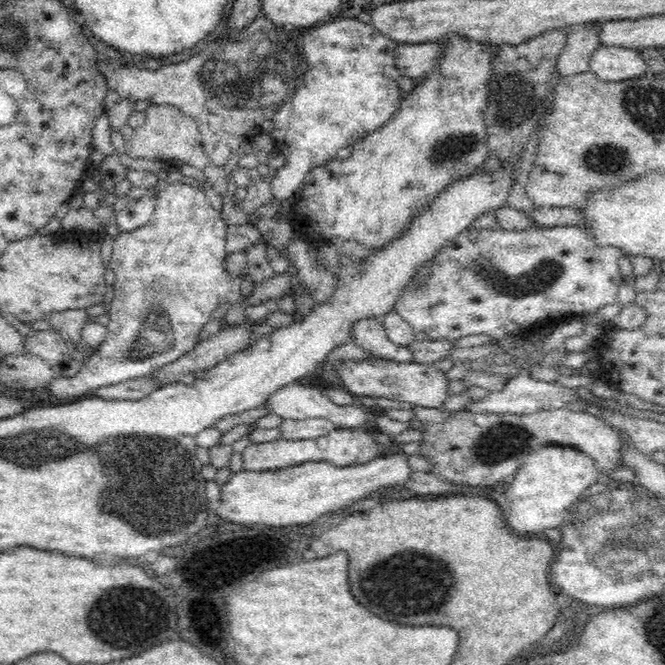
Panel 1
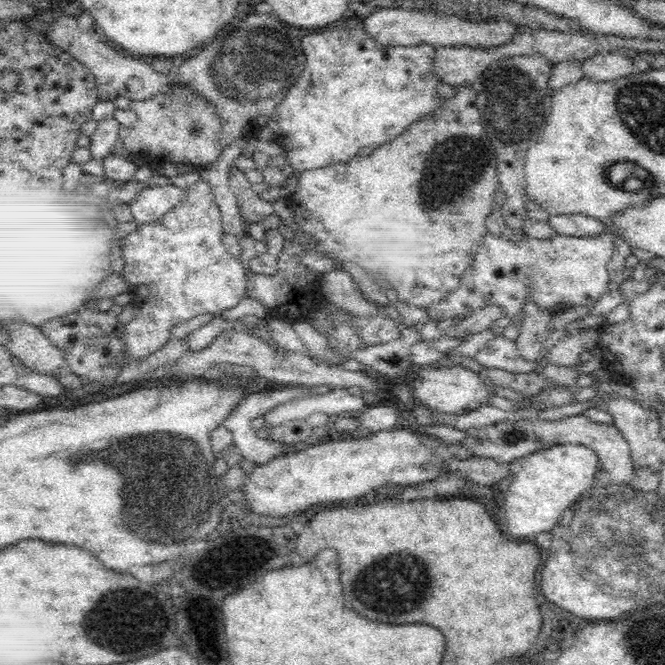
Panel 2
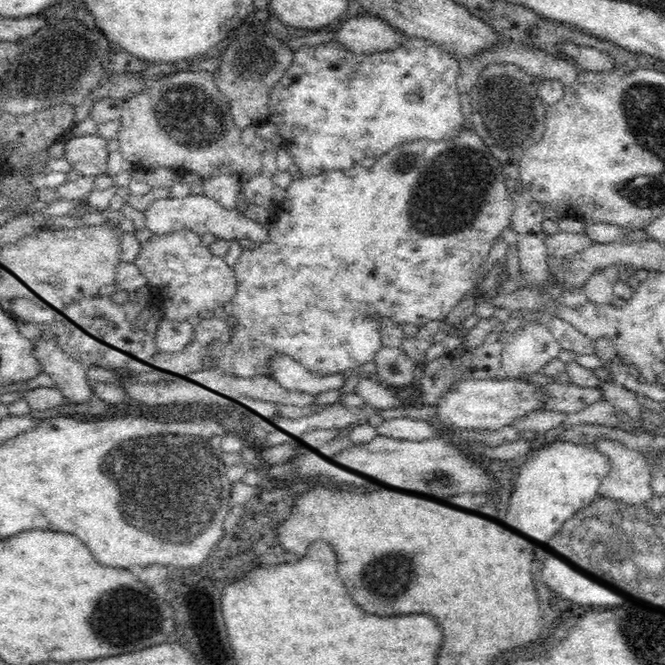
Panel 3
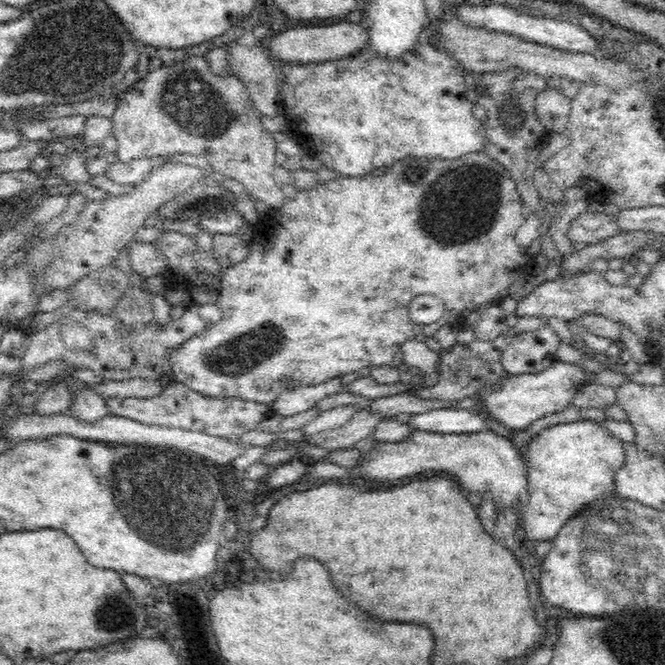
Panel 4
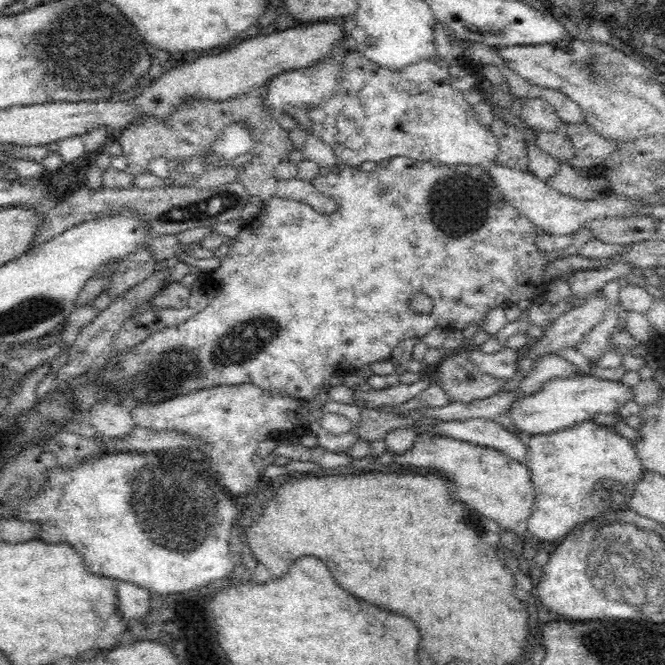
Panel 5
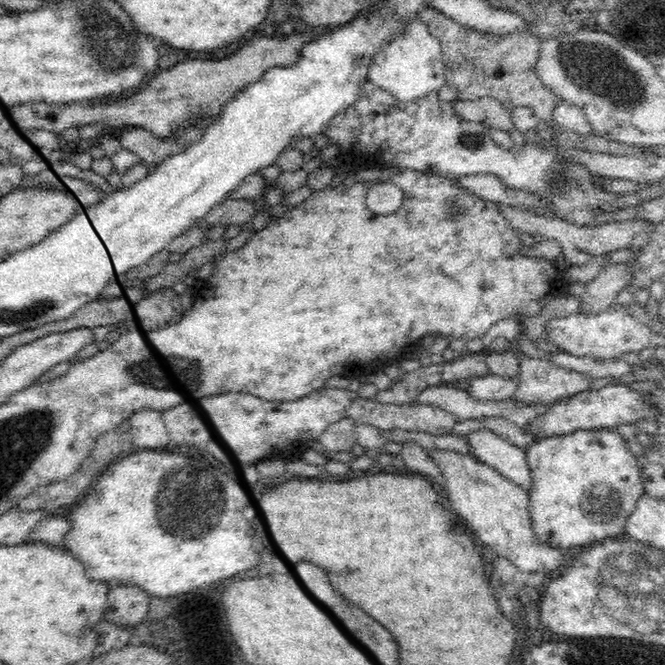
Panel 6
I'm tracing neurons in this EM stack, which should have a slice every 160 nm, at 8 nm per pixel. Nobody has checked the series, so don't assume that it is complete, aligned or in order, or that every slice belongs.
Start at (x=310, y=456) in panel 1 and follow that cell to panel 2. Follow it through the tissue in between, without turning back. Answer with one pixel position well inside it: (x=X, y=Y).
(x=255, y=404)

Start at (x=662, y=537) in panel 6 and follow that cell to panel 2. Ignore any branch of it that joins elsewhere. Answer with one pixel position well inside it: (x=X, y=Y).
(x=505, y=443)

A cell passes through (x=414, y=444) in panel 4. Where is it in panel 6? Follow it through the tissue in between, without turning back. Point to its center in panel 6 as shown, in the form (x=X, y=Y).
(x=496, y=511)

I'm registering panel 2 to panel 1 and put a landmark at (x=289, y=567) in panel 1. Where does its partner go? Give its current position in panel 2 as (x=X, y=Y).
(x=287, y=570)

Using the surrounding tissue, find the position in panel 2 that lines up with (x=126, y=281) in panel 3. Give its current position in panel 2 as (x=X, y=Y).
(x=129, y=275)

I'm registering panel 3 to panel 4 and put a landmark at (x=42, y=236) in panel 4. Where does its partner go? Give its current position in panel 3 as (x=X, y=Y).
(x=48, y=253)

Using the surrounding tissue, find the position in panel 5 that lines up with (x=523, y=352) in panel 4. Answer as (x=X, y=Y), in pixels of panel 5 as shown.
(x=519, y=358)

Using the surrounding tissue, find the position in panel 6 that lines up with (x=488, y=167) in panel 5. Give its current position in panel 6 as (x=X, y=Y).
(x=486, y=167)

